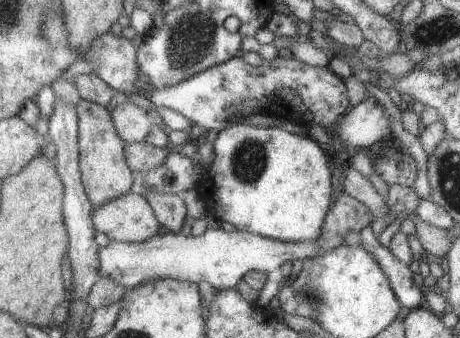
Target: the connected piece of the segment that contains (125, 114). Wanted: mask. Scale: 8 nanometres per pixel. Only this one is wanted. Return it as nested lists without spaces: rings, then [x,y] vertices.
[[[130,102],[114,108],[111,116],[117,134],[126,144],[145,142],[154,125],[154,118],[149,112]]]

